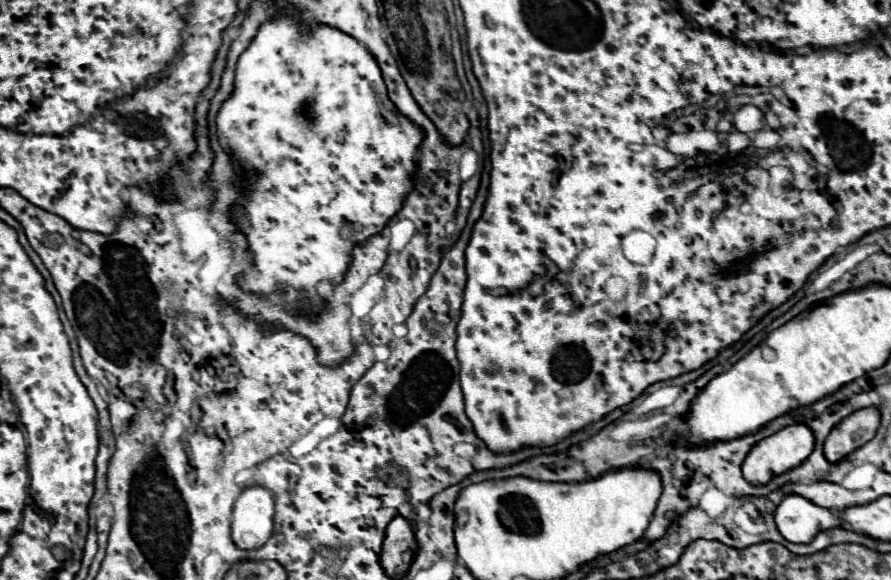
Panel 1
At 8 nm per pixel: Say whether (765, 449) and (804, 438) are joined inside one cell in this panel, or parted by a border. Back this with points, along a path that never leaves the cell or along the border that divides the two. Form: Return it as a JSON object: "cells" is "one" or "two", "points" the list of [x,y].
{"cells":"one","points":[[784,443]]}

